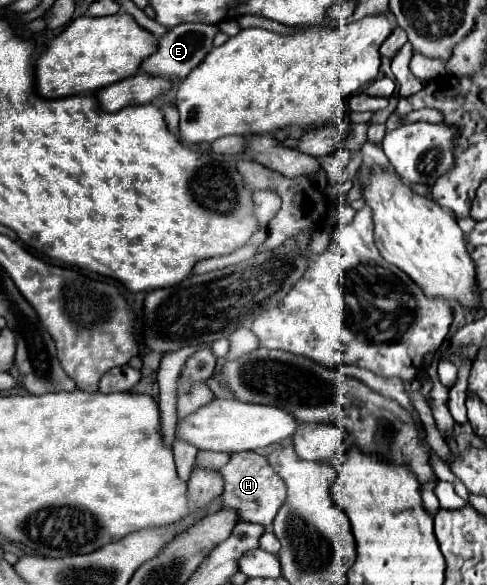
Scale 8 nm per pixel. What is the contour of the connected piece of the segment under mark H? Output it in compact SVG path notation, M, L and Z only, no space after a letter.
M236 452L232 454L230 462L220 468L220 472L224 476L222 506L238 510L240 520L258 522L270 528L274 516L278 514L278 508L286 502L286 484L284 480L280 480L274 468L270 468L270 462L256 452Z

